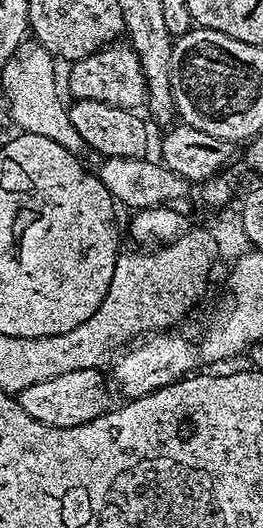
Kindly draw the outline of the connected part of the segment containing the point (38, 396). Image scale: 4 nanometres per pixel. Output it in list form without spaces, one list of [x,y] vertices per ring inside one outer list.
[[[100,369],[63,372],[63,376],[55,376],[51,380],[43,380],[39,384],[31,384],[31,388],[23,388],[16,395],[16,399],[23,408],[23,412],[27,412],[27,416],[35,416],[35,420],[39,420],[43,424],[54,426],[55,428],[82,426],[99,416],[109,413],[111,409],[111,403],[109,403],[110,383],[107,381],[107,378],[107,383],[105,383],[105,378],[101,373]]]

